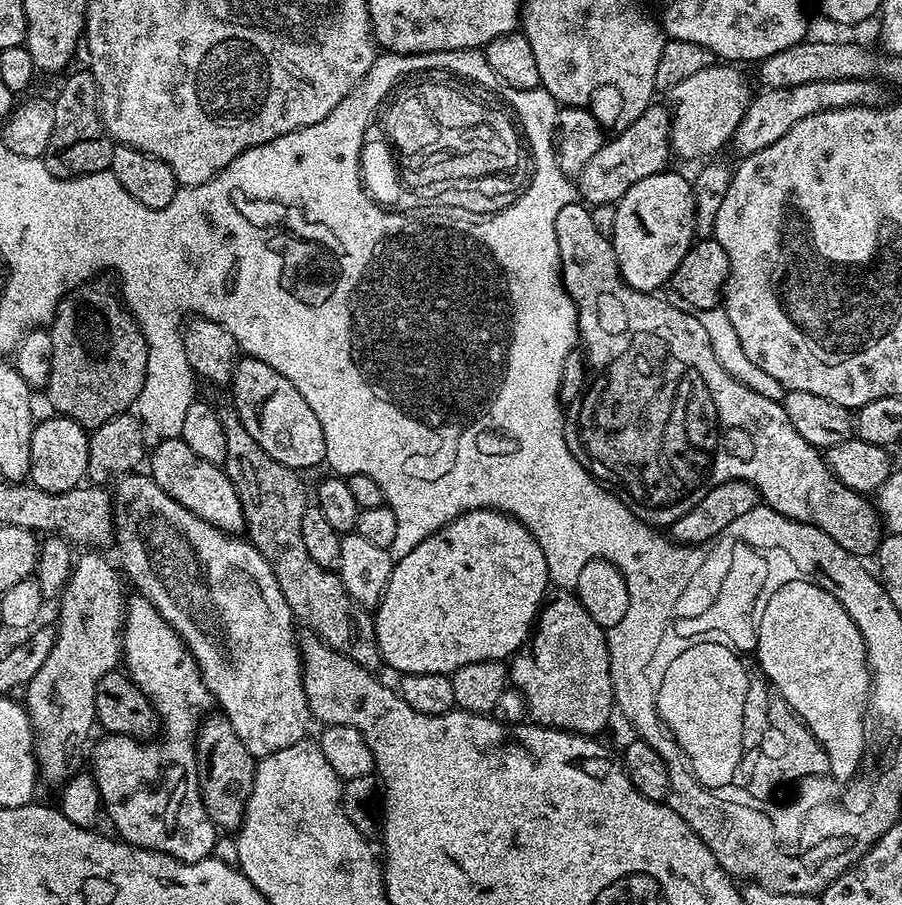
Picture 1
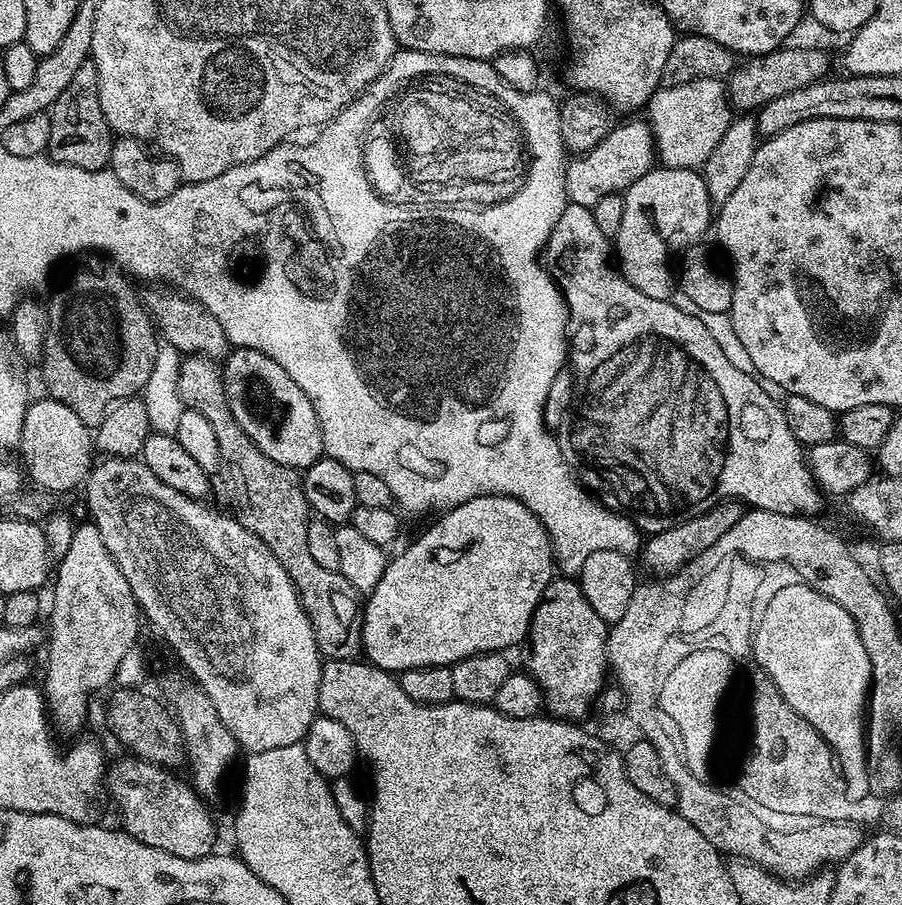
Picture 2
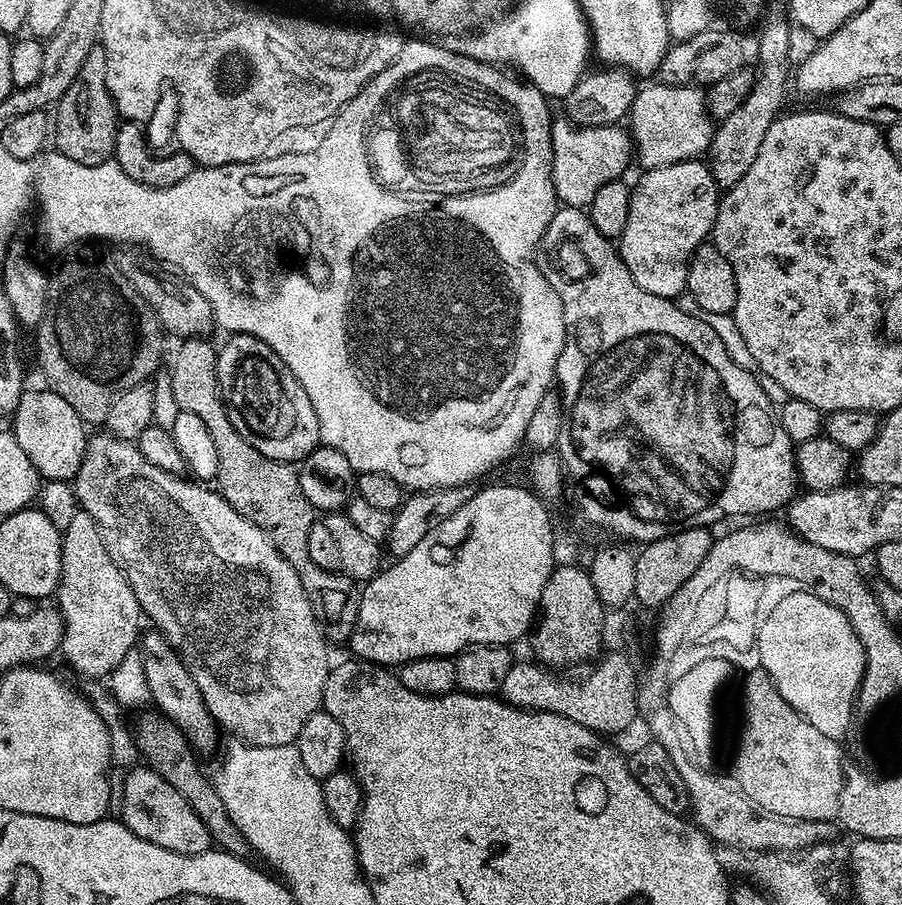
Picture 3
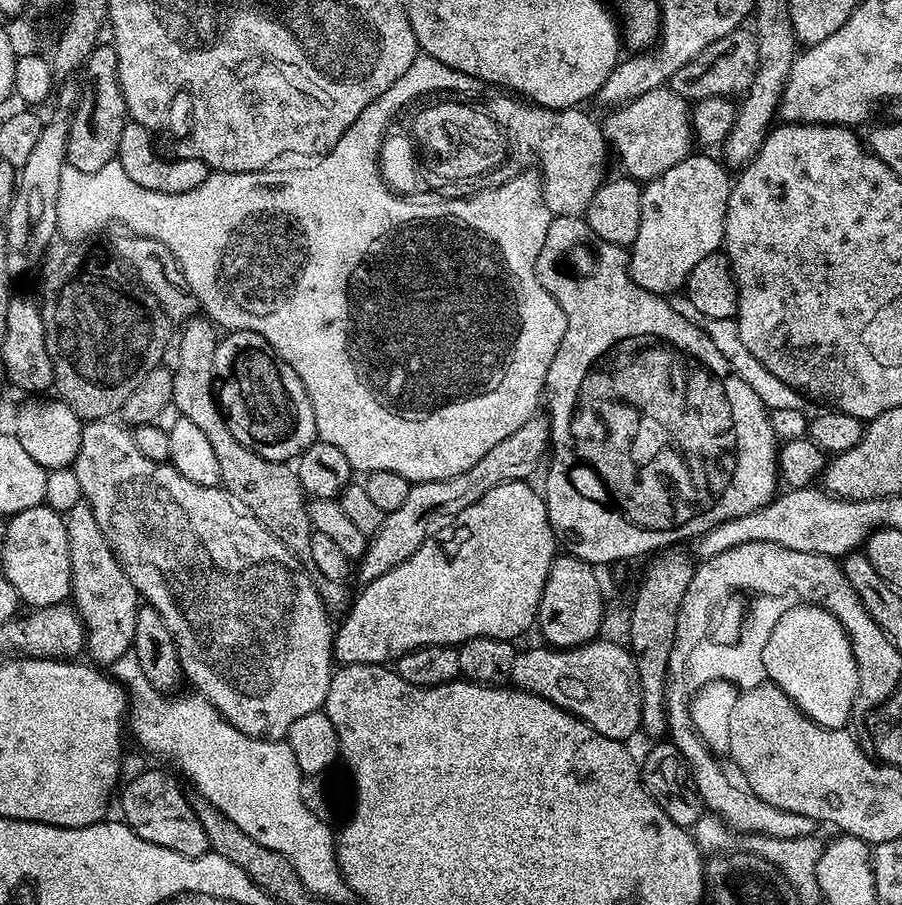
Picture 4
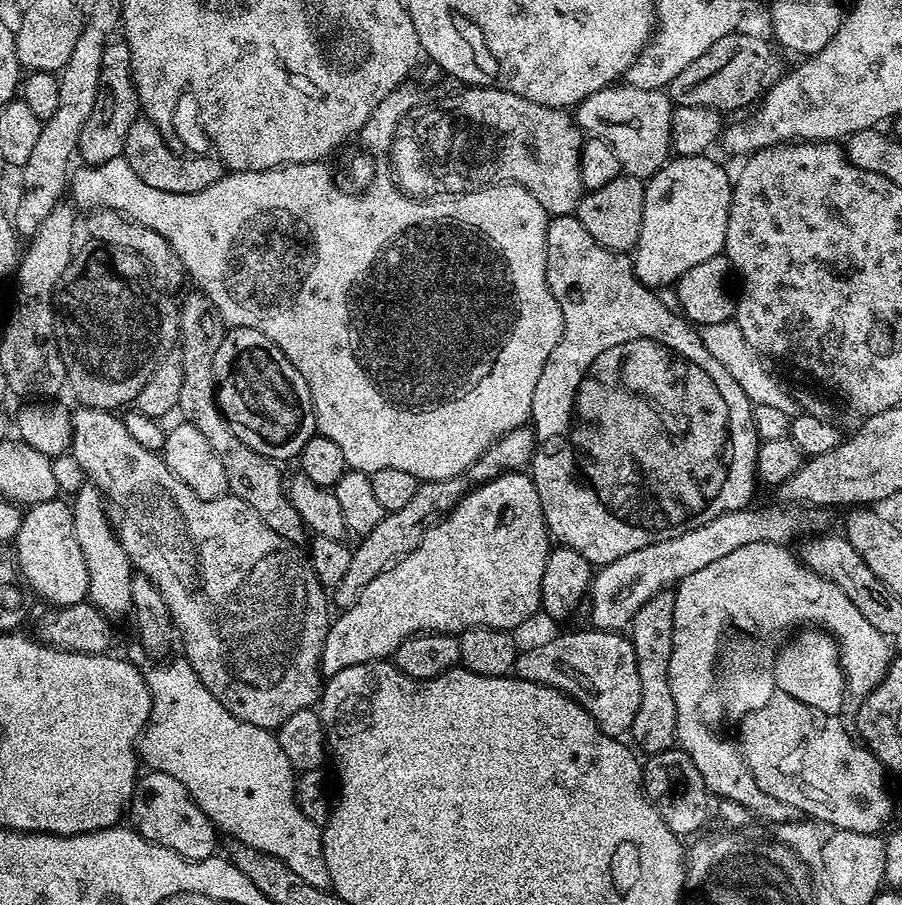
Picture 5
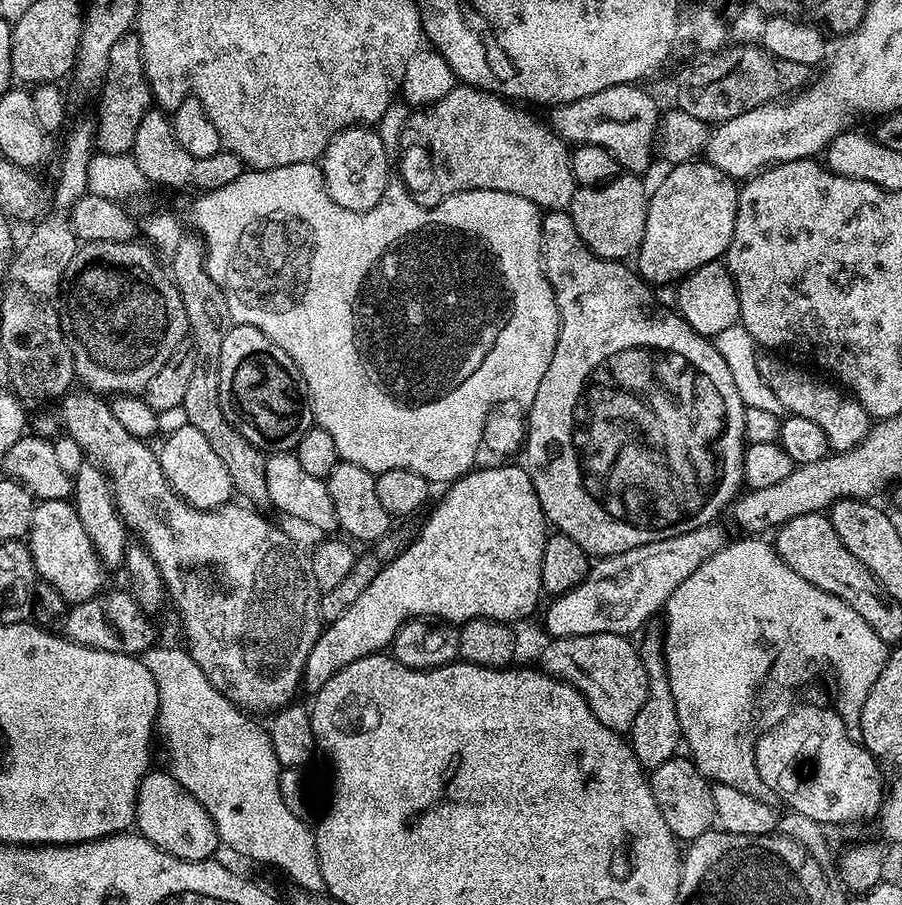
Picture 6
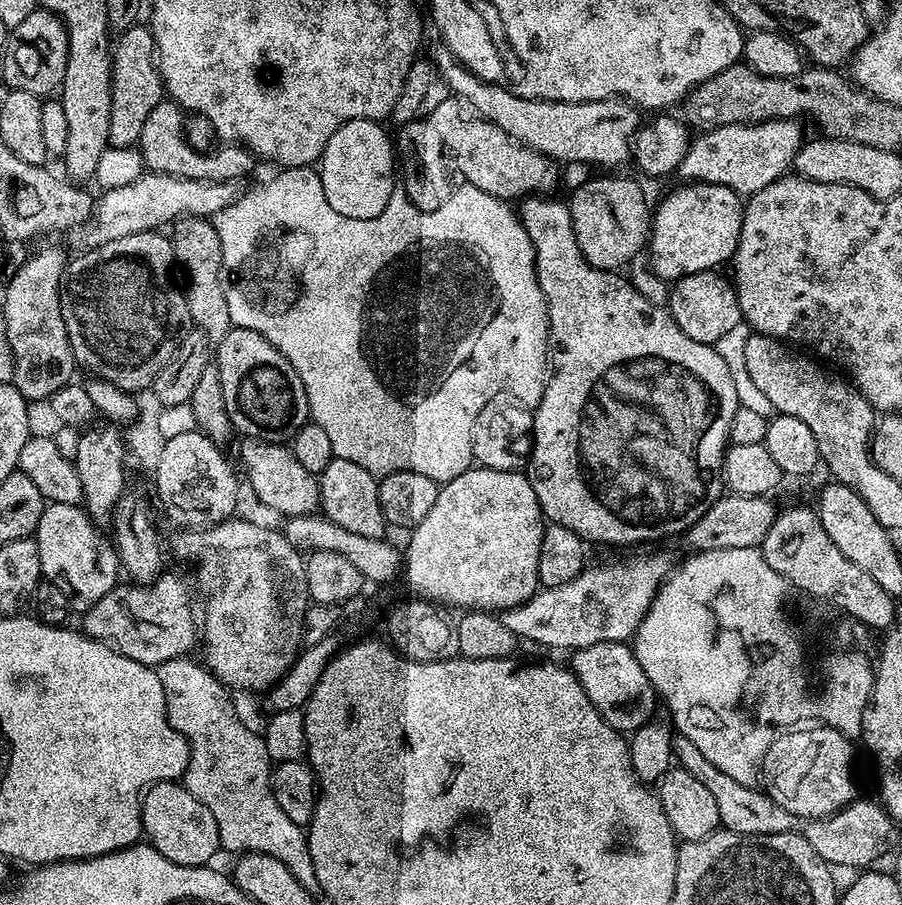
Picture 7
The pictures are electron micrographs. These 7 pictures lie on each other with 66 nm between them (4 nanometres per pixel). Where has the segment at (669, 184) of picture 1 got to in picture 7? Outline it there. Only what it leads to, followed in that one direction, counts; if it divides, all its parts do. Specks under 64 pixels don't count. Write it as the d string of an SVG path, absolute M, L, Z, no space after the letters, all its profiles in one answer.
M684 182L660 205L655 205L650 220L647 255L652 255L652 268L667 282L684 276L719 269L720 263L736 255L736 243L742 230L744 210L741 197L727 186Z

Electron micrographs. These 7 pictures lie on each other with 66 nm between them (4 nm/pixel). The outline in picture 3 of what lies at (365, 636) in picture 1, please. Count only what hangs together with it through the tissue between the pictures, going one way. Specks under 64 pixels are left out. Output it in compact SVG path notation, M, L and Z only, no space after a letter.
M204 338L180 340L176 353L172 356L172 369L167 373L170 378L170 390L174 394L174 402L178 402L181 412L198 414L202 422L206 422L206 430L210 430L210 439L218 450L219 491L225 500L238 510L250 522L254 522L274 542L278 554L294 566L302 586L320 619L320 627L324 635L333 645L351 641L352 631L356 629L356 615L360 605L361 589L351 576L340 572L327 572L314 566L314 558L310 558L308 543L310 530L317 523L318 513L310 502L306 502L306 494L302 494L302 486L298 486L298 471L291 463L274 458L266 458L228 419L228 405L220 395L220 383L216 373L217 349L208 345Z

